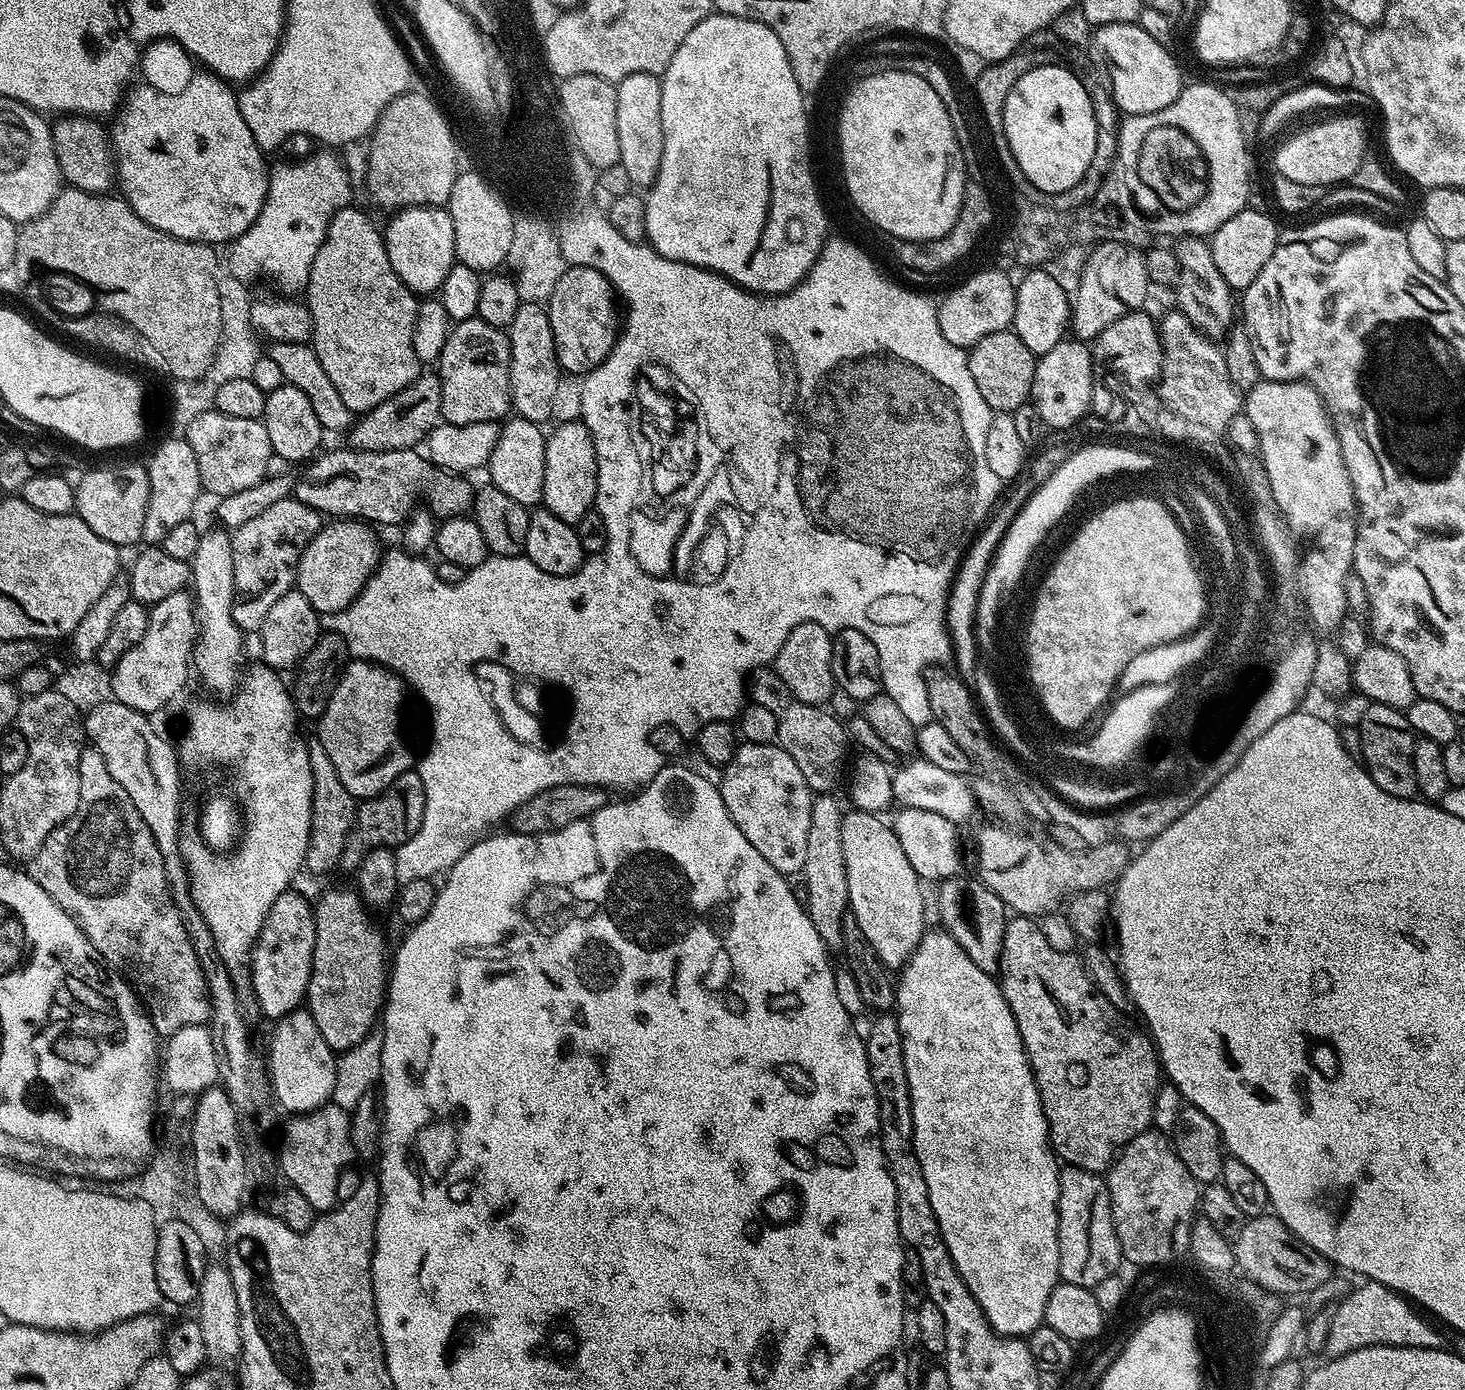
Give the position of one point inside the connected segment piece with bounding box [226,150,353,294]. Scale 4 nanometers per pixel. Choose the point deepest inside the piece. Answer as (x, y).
(302, 196)

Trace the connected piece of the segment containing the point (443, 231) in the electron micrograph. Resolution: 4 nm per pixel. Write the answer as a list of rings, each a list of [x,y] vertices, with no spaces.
[[[429,206],[427,208],[402,208],[383,229],[386,254],[390,254],[390,266],[394,266],[394,274],[411,292],[417,294],[439,293],[442,282],[446,282],[446,274],[450,274],[453,264],[457,263],[454,250],[454,222],[450,218],[447,207]]]

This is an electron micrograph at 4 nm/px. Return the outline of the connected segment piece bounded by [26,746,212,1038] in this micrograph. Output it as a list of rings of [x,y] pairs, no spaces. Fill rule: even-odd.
[[[86,746],[82,750],[82,758],[78,758],[78,778],[78,810],[74,810],[72,817],[55,828],[46,842],[42,842],[42,850],[38,850],[36,859],[27,865],[28,875],[36,879],[38,886],[42,886],[42,890],[46,890],[46,894],[50,894],[50,898],[54,898],[54,902],[58,902],[66,914],[70,914],[72,921],[95,946],[96,956],[132,985],[141,1005],[152,1019],[152,1028],[157,1037],[173,1036],[178,1034],[178,1030],[186,1030],[186,1026],[207,1025],[212,1014],[208,983],[184,919],[180,917],[180,909],[168,888],[162,854],[158,854],[158,842],[154,842],[154,834],[150,834],[146,822],[142,822],[142,814],[138,814],[138,806],[134,806],[130,794],[126,794],[126,790],[114,782],[110,770],[106,770],[102,754],[98,754],[96,748]],[[104,816],[106,820],[120,822],[120,828],[124,828],[124,832],[118,834],[128,836],[128,850],[132,852],[130,860],[106,858]]]

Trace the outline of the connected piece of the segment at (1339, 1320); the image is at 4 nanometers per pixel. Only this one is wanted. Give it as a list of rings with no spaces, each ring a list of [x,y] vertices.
[[[1375,1282],[1361,1284],[1364,1285],[1361,1288],[1360,1285],[1353,1287],[1352,1291],[1335,1305],[1334,1322],[1330,1322],[1330,1338],[1326,1338],[1324,1347],[1324,1352],[1329,1357],[1345,1356],[1354,1350],[1370,1346],[1441,1347],[1440,1332],[1435,1328],[1437,1325],[1427,1315],[1417,1311],[1399,1292]]]

